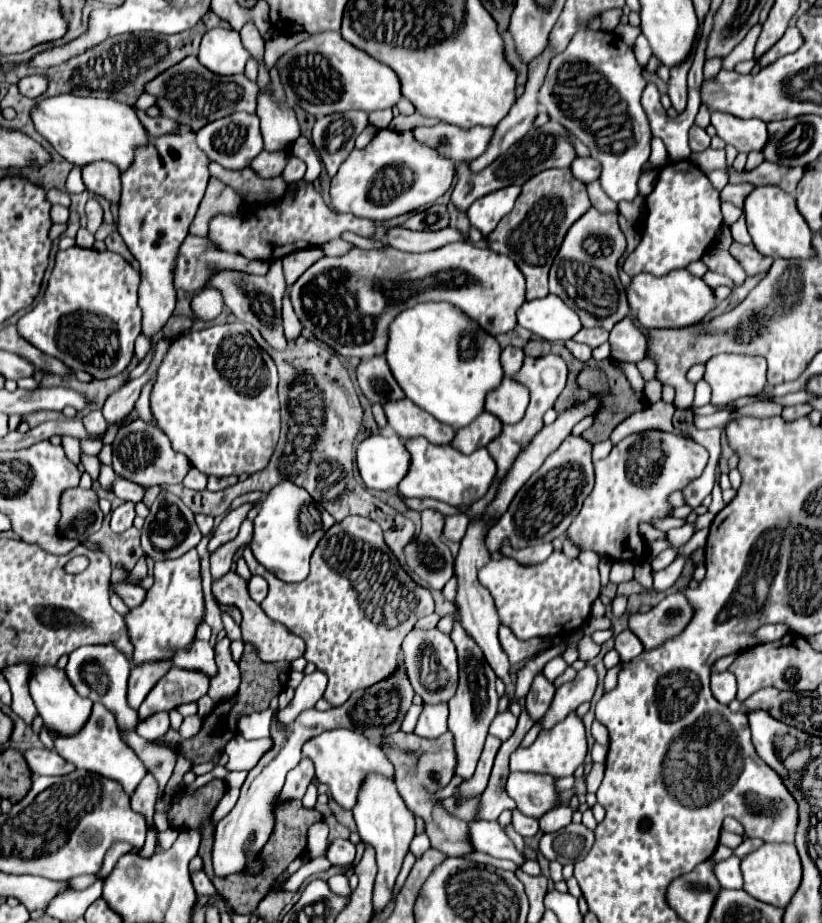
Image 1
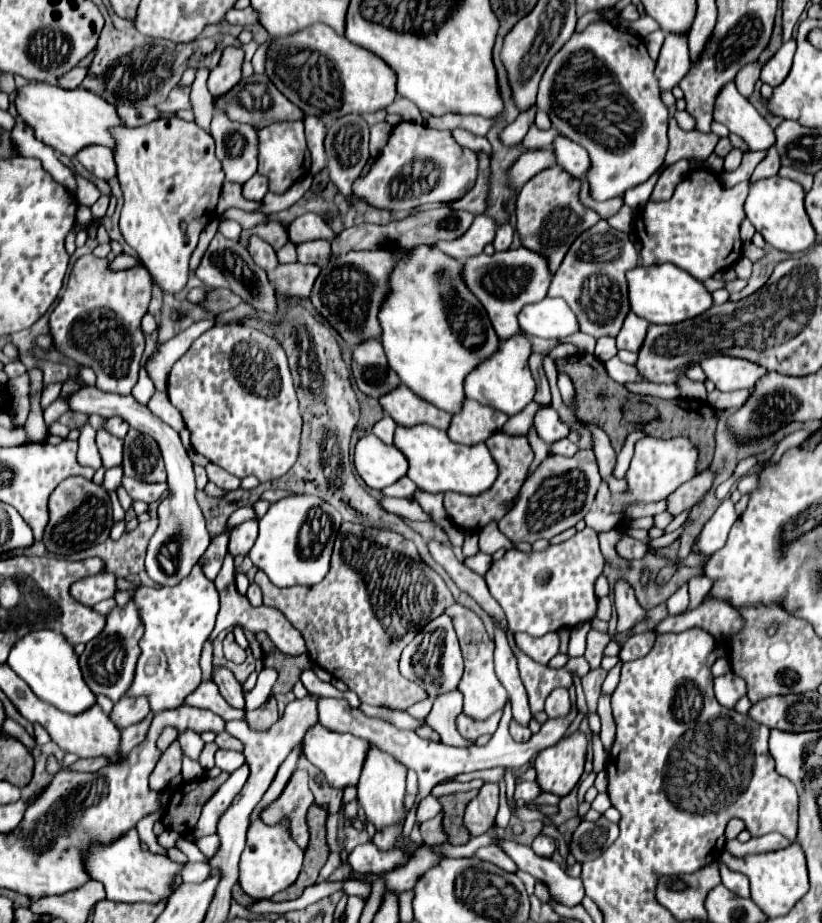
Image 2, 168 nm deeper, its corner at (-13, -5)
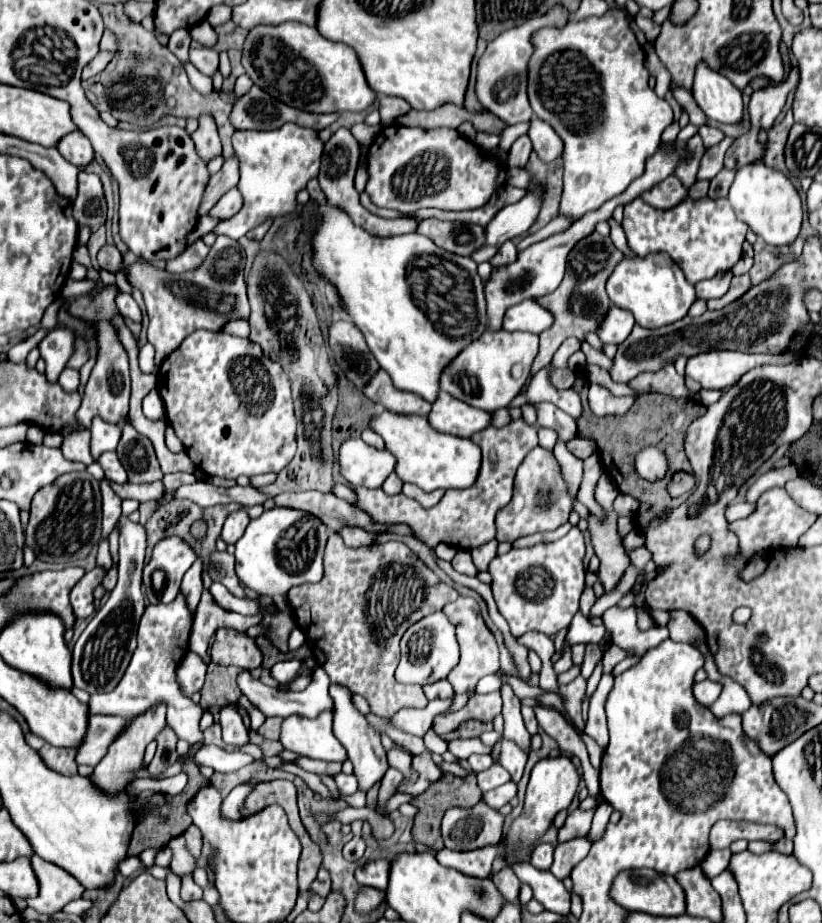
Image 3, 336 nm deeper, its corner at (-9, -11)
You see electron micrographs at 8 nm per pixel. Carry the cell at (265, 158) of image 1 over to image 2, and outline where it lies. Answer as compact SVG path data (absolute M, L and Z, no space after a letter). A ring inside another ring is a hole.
M255 173L247 183L243 183L241 191L243 191L245 199L249 199L249 201L261 201L263 195L267 193L267 181L259 173Z

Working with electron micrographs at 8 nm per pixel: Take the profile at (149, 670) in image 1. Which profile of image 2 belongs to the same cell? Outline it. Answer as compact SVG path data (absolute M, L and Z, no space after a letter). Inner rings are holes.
M121 697L113 705L109 719L117 725L117 729L125 729L129 725L143 721L147 715L149 715L149 705L145 705L145 701L141 701L141 697L137 697L137 701L129 701L129 697Z

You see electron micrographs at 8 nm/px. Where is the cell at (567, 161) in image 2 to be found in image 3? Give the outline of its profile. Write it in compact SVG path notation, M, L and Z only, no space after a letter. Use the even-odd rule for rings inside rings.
M537 117L531 119L531 129L527 135L533 141L533 151L539 155L541 161L553 163L553 161L561 159L561 151L563 151L561 139L549 123L545 123Z

